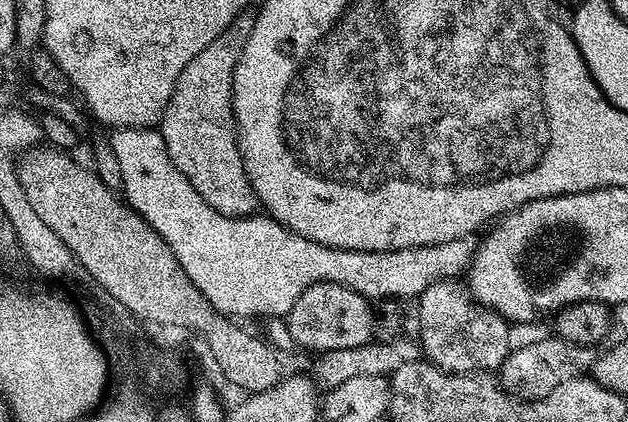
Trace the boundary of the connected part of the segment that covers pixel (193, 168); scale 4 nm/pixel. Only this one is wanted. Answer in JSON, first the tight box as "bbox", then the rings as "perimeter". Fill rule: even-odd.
{"bbox":[157,16,257,218],"perimeter":[[[251,16],[234,18],[229,28],[217,36],[217,40],[205,44],[205,48],[201,48],[201,52],[197,52],[197,56],[185,64],[185,72],[177,76],[171,102],[164,108],[157,126],[173,164],[206,203],[227,218],[246,218],[257,210],[257,199],[239,151],[239,133],[235,127],[231,91],[233,68],[237,68],[237,60],[241,60],[241,52],[245,52],[245,44],[249,41],[249,32],[253,32],[254,23],[254,17]]]}

